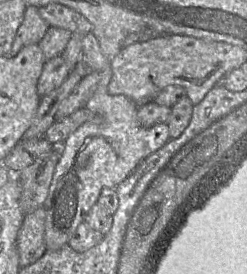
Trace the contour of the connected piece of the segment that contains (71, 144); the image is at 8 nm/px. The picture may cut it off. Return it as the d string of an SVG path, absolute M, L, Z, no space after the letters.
M93 33L82 38L82 60L87 70L100 74L96 91L87 102L85 108L103 117L103 123L85 123L75 130L60 146L60 157L52 177L47 198L43 204L45 218L45 243L47 250L58 250L68 245L84 216L94 206L104 188L115 189L146 157L157 151L169 140L169 128L166 123L152 127L143 127L137 118L138 106L125 95L110 95L107 90L112 76L110 58L106 57Z

